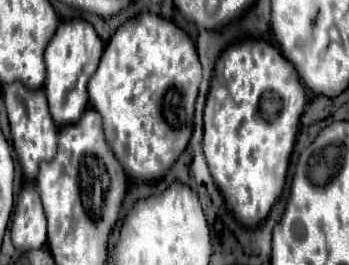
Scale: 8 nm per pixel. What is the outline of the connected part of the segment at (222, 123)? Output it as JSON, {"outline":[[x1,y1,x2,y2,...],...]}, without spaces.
{"outline":[[247,39,227,47,219,55,203,113,203,151,221,195,245,227,259,225,283,191,289,157,297,139,299,117,303,113,305,103,307,93,305,87,301,87,299,73,295,71,295,67,291,67,291,63,287,63,287,59,283,59,283,53,275,45,267,41]]}

